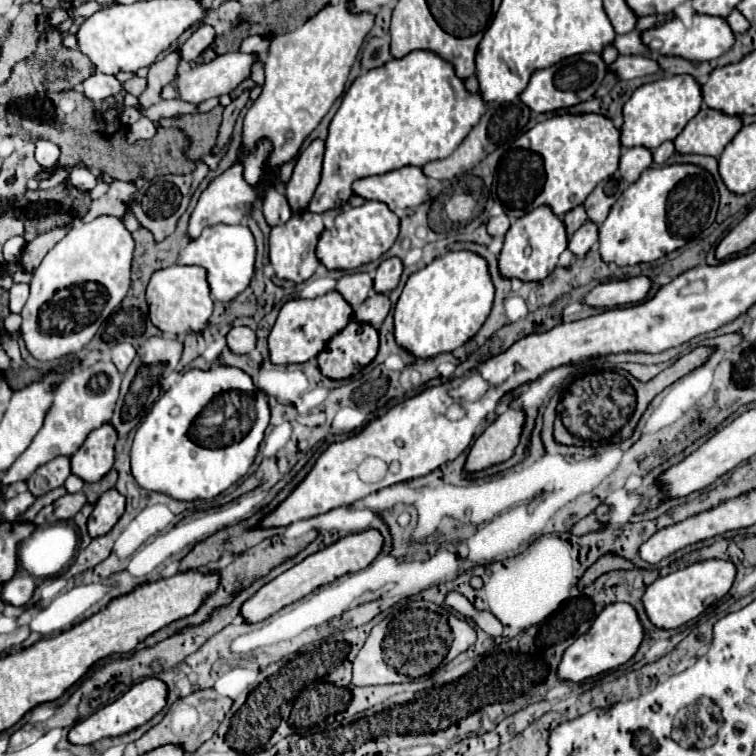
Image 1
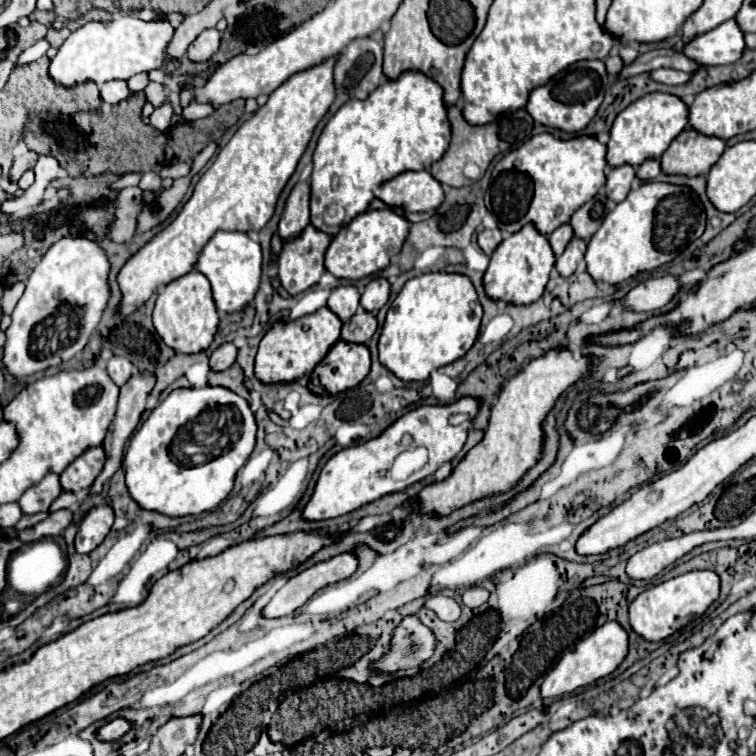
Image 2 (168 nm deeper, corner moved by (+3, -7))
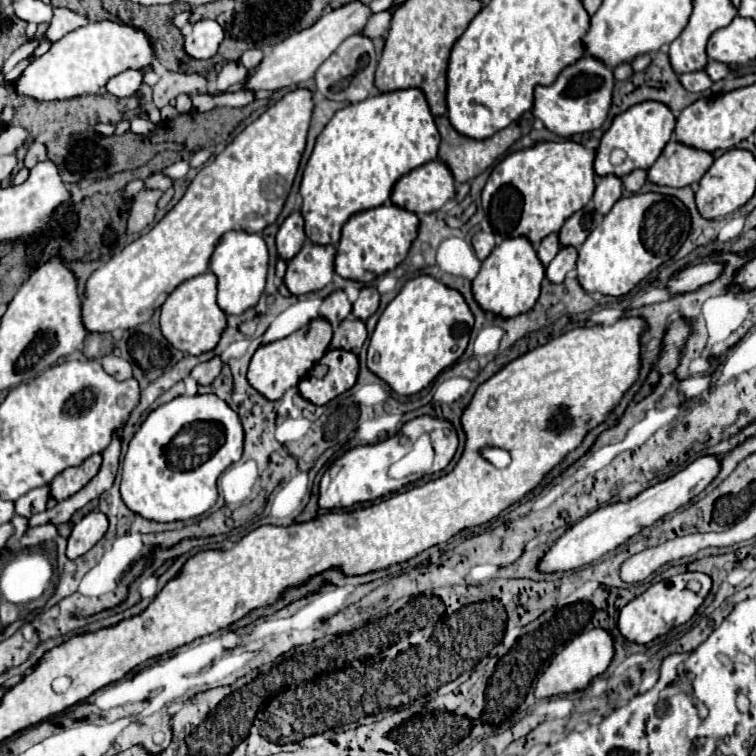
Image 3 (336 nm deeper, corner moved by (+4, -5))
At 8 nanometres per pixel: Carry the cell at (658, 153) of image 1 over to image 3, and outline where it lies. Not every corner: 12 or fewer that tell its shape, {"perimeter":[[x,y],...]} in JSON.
{"perimeter":[[635,169],[623,177],[623,185],[637,193],[645,181],[647,171]]}

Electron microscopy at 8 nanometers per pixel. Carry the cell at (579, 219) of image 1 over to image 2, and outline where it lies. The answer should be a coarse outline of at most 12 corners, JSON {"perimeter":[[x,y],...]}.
{"perimeter":[[562,225],[550,233],[552,253],[560,257],[572,239],[572,227]]}

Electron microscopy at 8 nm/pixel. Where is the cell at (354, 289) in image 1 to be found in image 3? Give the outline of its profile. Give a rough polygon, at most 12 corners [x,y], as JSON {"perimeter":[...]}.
{"perimeter":[[345,291],[323,299],[319,315],[337,327],[351,315]]}

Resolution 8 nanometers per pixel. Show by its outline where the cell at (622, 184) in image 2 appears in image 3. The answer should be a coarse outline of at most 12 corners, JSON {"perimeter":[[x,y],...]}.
{"perimeter":[[617,175],[597,177],[595,209],[609,213],[623,195],[623,181]]}

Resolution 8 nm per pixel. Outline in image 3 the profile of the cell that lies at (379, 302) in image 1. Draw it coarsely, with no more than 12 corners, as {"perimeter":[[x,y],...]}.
{"perimeter":[[357,317],[335,329],[331,347],[359,353],[367,327]]}

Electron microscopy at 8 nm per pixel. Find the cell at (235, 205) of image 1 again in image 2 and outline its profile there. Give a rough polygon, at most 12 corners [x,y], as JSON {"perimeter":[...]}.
{"perimeter":[[336,57],[292,75],[174,221],[118,271],[118,311],[260,231],[334,101]]}

